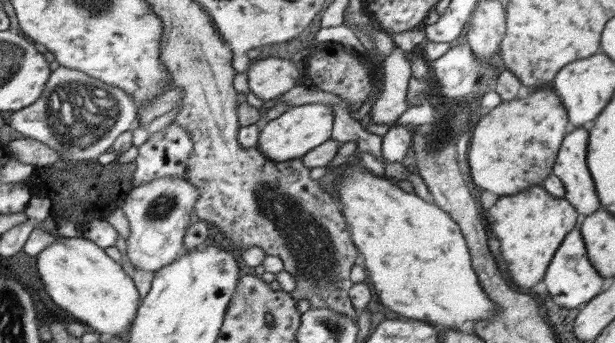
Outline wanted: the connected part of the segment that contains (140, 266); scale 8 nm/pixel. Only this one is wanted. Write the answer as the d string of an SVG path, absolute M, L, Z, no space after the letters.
M162 176L130 189L120 209L128 221L130 231L125 241L124 258L134 269L154 274L187 252L183 236L187 225L190 224L190 212L197 196L198 191L186 177Z

